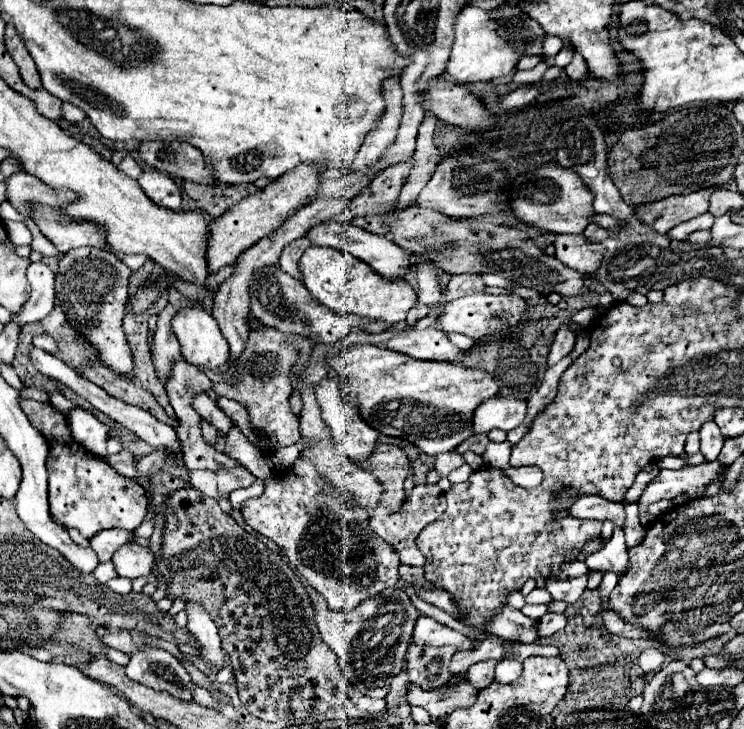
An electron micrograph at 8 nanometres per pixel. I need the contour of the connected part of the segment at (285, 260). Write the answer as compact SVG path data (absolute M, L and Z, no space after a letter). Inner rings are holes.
M302 236L302 238L294 240L292 244L288 244L288 246L282 250L282 256L280 256L280 268L282 268L284 272L288 272L290 276L302 280L302 276L300 276L300 272L298 272L298 260L300 260L300 256L304 254L304 250L310 248L310 246L312 246L312 242L308 242L306 236Z

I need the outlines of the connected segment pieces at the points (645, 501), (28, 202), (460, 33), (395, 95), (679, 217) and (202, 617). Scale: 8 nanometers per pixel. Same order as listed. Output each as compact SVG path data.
M702 462L698 466L684 466L680 470L660 470L660 474L648 484L638 500L640 522L648 522L648 506L658 500L672 500L678 494L688 494L690 500L704 496L704 490L714 480L720 480L726 466L720 462Z
M16 172L8 178L6 196L22 216L28 216L30 206L36 202L60 208L60 204L72 204L76 200L76 192L52 192L52 188L40 184L36 176L28 176L26 172Z
M468 6L458 14L456 20L456 38L452 44L450 60L446 64L446 74L454 78L460 84L472 84L472 82L490 82L494 78L506 76L512 72L518 64L518 60L524 56L514 50L514 44L506 38L498 36L498 18L494 18L490 12L482 8Z
M398 78L388 80L388 84L384 84L386 92L384 92L384 100L388 104L386 114L382 116L382 120L376 124L376 128L366 136L352 172L364 172L368 166L372 166L380 154L388 148L388 144L394 142L396 132L398 132L398 122L402 116L402 88Z
M712 186L710 190L700 190L690 196L670 196L654 204L644 204L644 208L636 208L636 214L646 226L652 226L656 232L666 234L670 228L698 214L704 214L708 210L712 192L718 188L724 186Z
M188 602L186 612L188 612L188 630L198 640L202 658L210 660L218 668L222 668L224 662L226 662L226 654L224 654L224 650L220 646L218 628L212 622L210 614L198 602Z

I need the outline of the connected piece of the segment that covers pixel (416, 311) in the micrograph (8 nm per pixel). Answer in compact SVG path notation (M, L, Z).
M416 303L416 306L413 306L413 308L407 314L407 324L411 326L415 325L417 321L427 316L430 309L431 307L428 305Z

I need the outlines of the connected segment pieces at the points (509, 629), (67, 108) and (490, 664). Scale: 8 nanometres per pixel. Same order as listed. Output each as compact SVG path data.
M504 606L500 612L496 612L494 618L486 624L486 628L490 634L500 636L504 640L510 640L510 638L518 638L522 642L538 640L538 632L534 630L536 620L524 616L520 610L512 606Z
M62 104L62 118L68 122L82 122L86 118L86 114L72 104Z
M484 660L484 662L476 662L464 673L465 677L476 690L486 688L492 680L494 680L494 668L500 660Z

